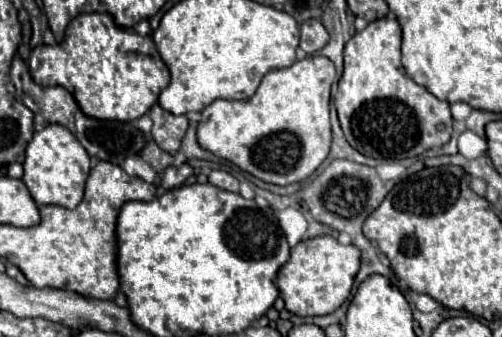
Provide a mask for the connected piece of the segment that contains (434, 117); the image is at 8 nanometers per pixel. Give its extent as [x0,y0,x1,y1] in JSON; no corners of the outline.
[334,16,452,158]

